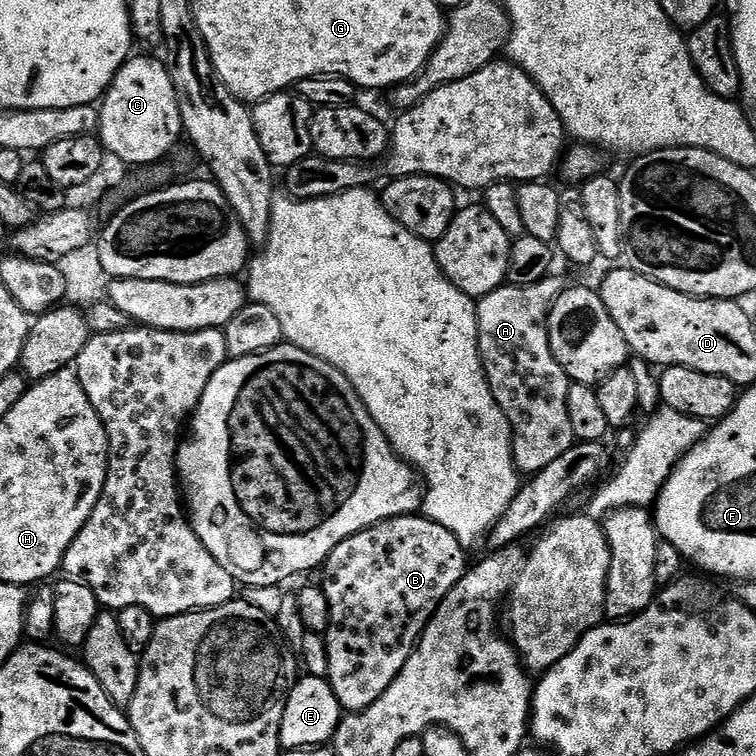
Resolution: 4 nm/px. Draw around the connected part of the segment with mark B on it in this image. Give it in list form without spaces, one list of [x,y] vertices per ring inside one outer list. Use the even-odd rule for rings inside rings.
[[[423,514],[395,516],[389,520],[383,520],[350,538],[346,538],[338,546],[334,546],[334,550],[322,565],[322,573],[324,572],[322,587],[326,598],[330,602],[330,626],[324,641],[328,651],[328,674],[326,679],[334,690],[340,707],[345,713],[366,710],[370,706],[374,706],[374,702],[378,702],[378,698],[382,698],[382,694],[386,694],[390,682],[394,682],[394,678],[398,678],[402,666],[406,666],[406,662],[412,656],[417,644],[419,644],[420,635],[424,632],[424,627],[430,622],[430,618],[438,610],[438,606],[446,598],[446,594],[450,594],[453,586],[464,577],[464,573],[470,564],[470,560],[467,560],[464,556],[467,556],[466,549],[458,542],[458,538],[454,538],[454,534],[450,530],[446,530],[446,526],[438,526],[438,522],[429,520]]]

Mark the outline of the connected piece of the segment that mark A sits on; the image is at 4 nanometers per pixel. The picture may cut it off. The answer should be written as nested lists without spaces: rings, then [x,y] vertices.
[[[550,274],[542,282],[530,286],[505,286],[494,290],[488,296],[479,297],[476,306],[478,318],[478,338],[480,339],[480,357],[484,363],[484,373],[492,387],[498,406],[506,414],[508,426],[512,429],[512,460],[517,469],[524,474],[542,471],[558,454],[562,454],[574,443],[568,418],[568,389],[570,381],[566,370],[554,358],[550,350],[548,333],[548,315],[554,302],[566,287],[556,274]]]

